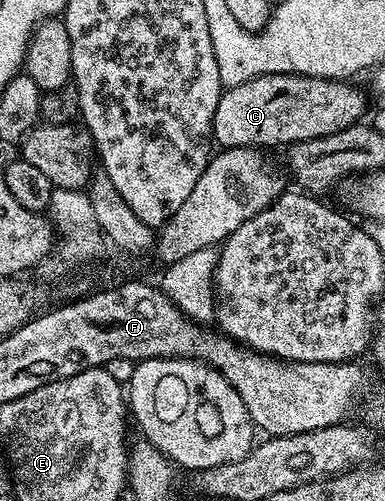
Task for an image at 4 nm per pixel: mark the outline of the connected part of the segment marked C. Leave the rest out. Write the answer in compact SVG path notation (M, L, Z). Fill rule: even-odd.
M264 75L243 85L226 87L215 105L213 142L218 148L288 148L308 139L327 137L353 127L366 118L365 95L344 79L306 75Z

